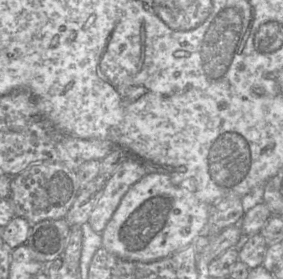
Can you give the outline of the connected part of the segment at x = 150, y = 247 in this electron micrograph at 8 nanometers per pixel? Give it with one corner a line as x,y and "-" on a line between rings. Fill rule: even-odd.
148,173
132,185
101,233
102,247
110,253
130,261
150,262
183,249
205,232
211,205
201,201
194,192
175,185
163,173

